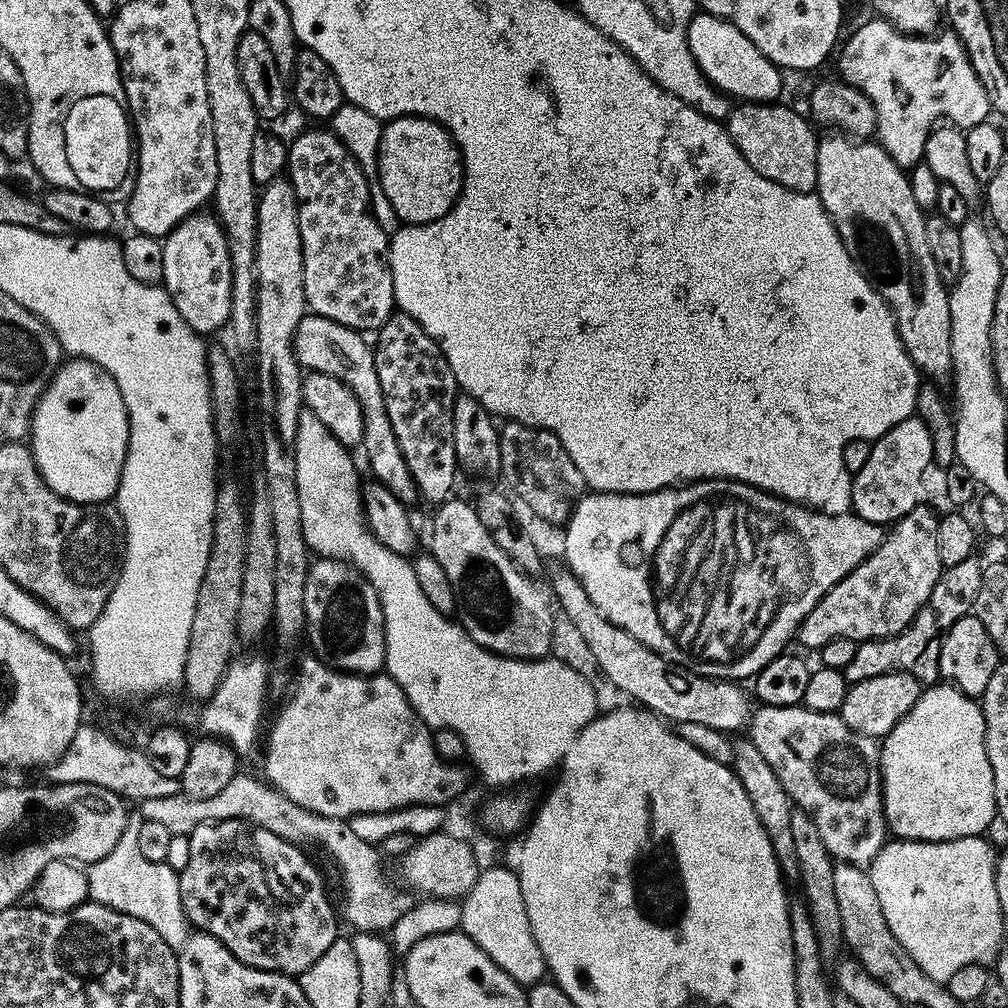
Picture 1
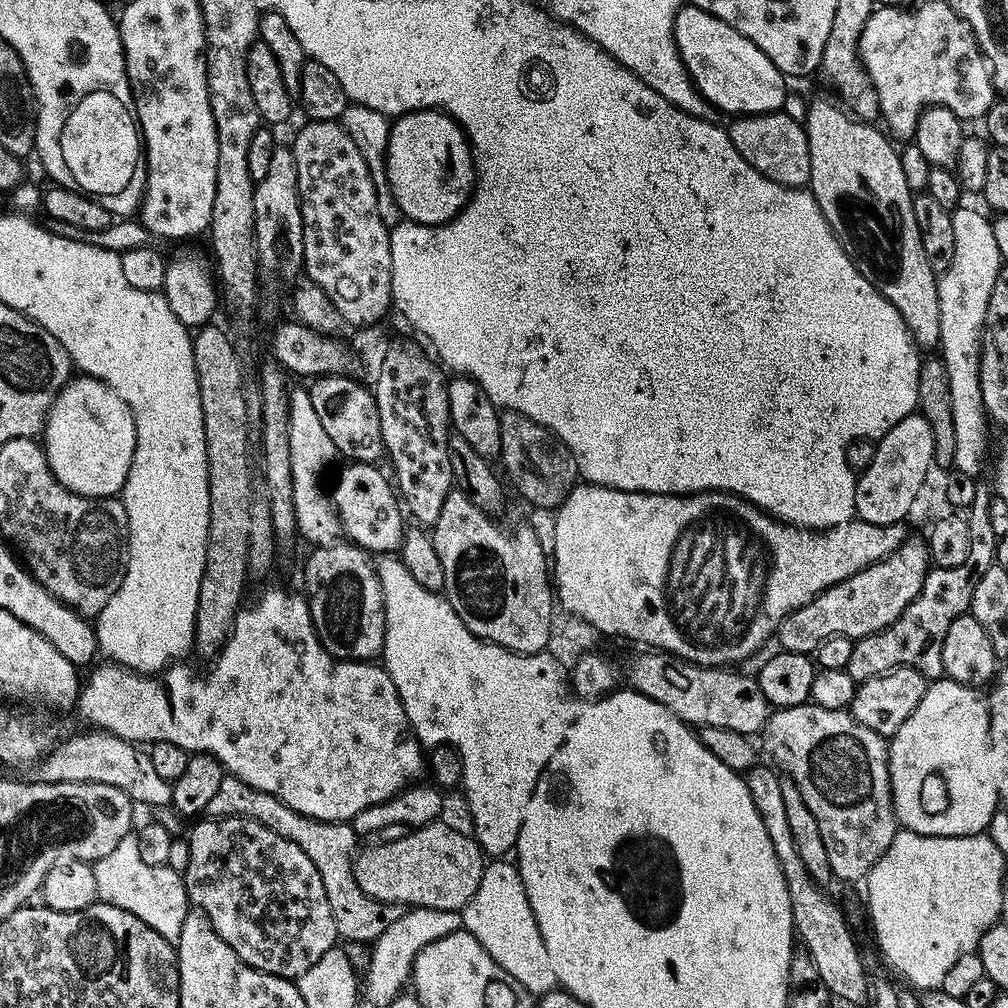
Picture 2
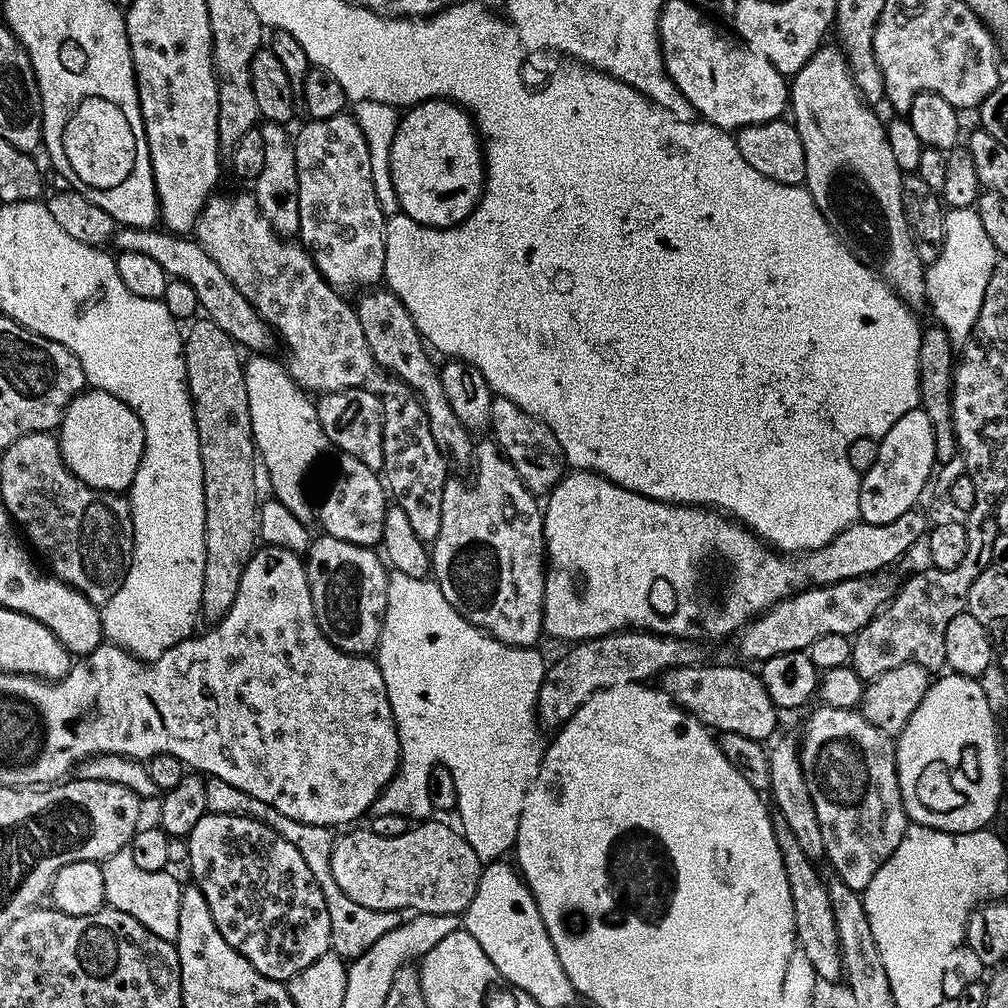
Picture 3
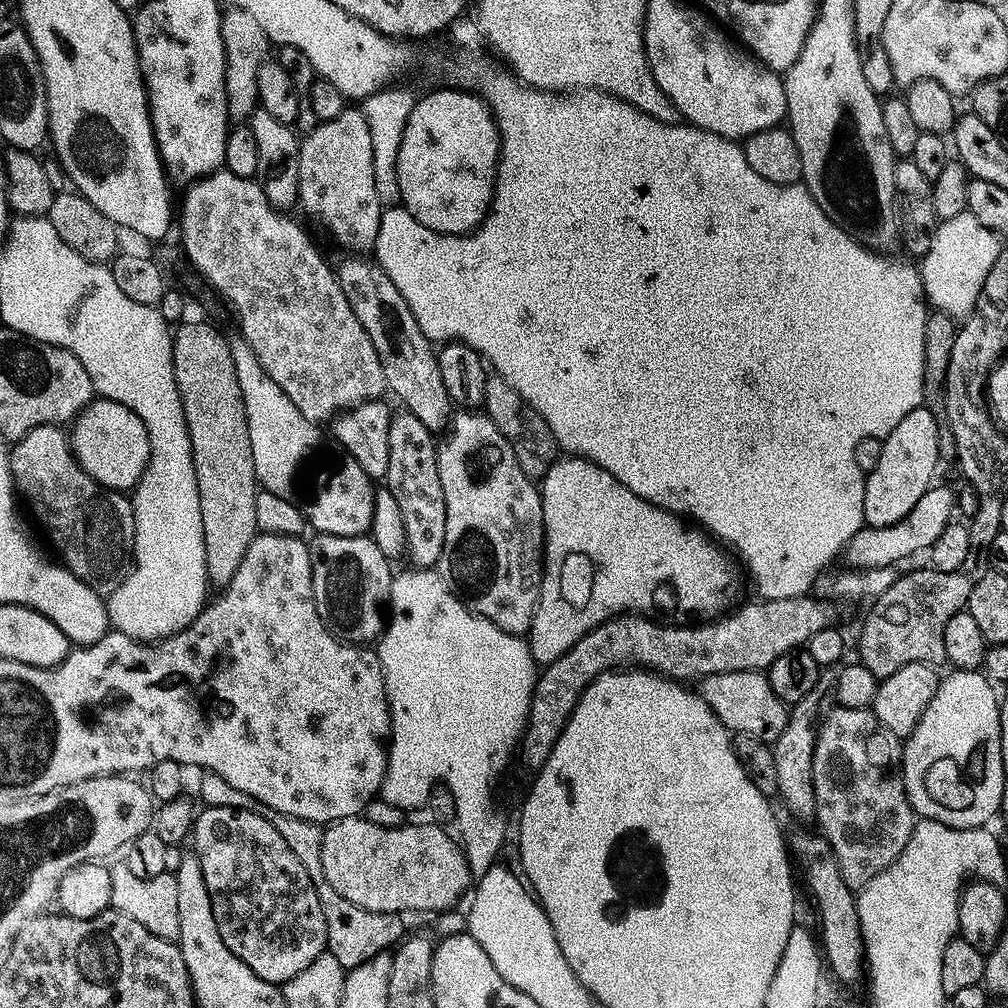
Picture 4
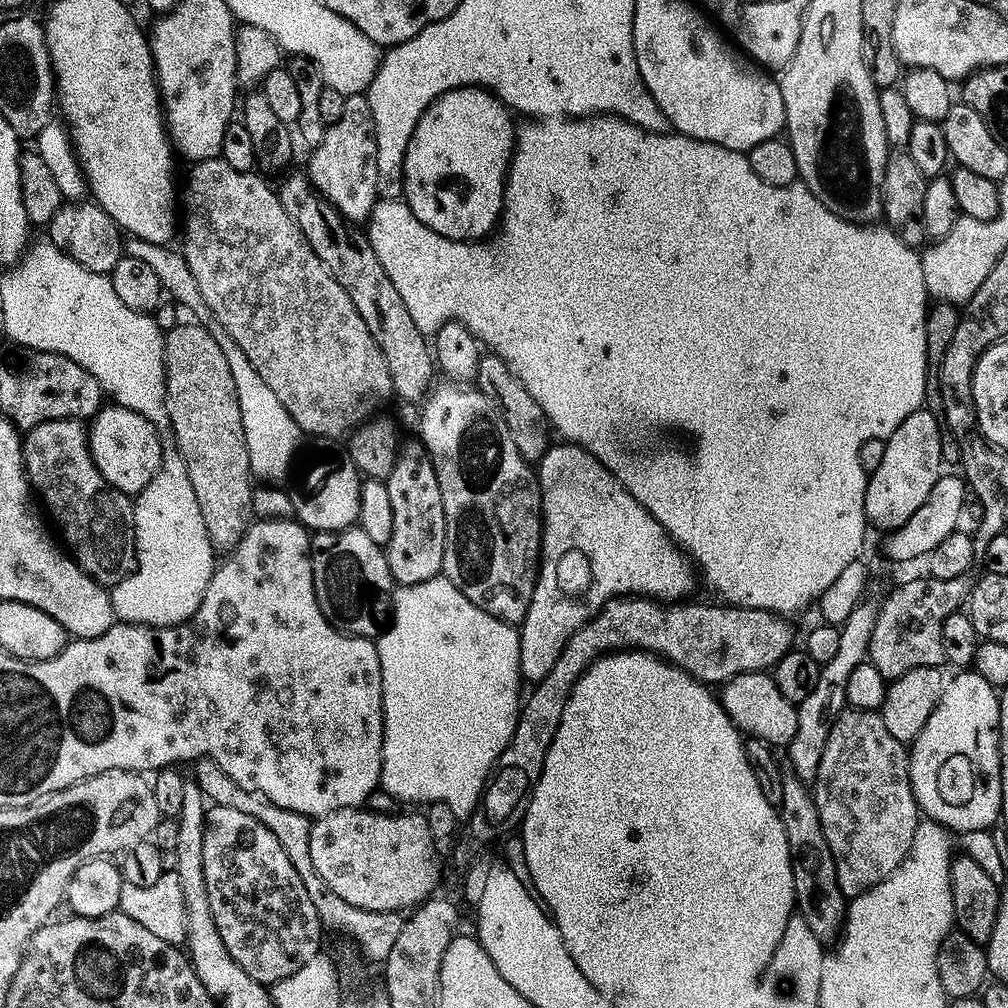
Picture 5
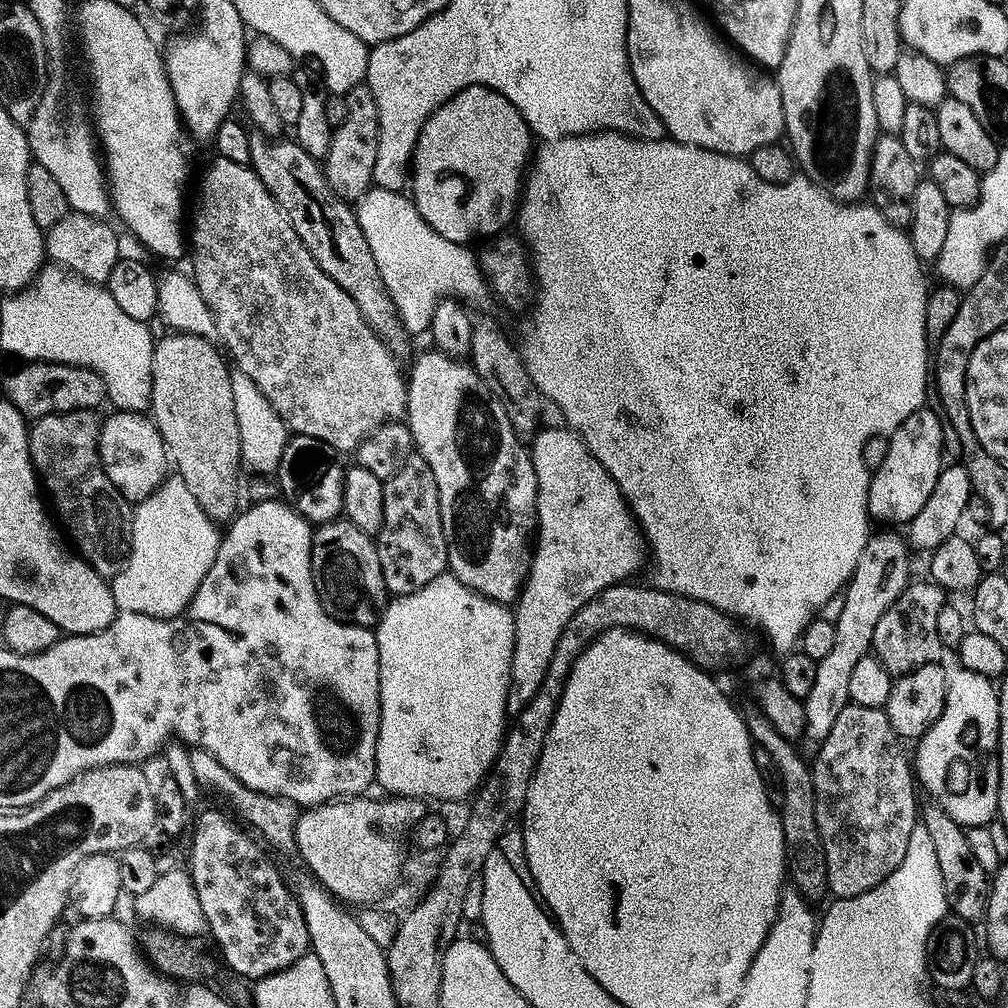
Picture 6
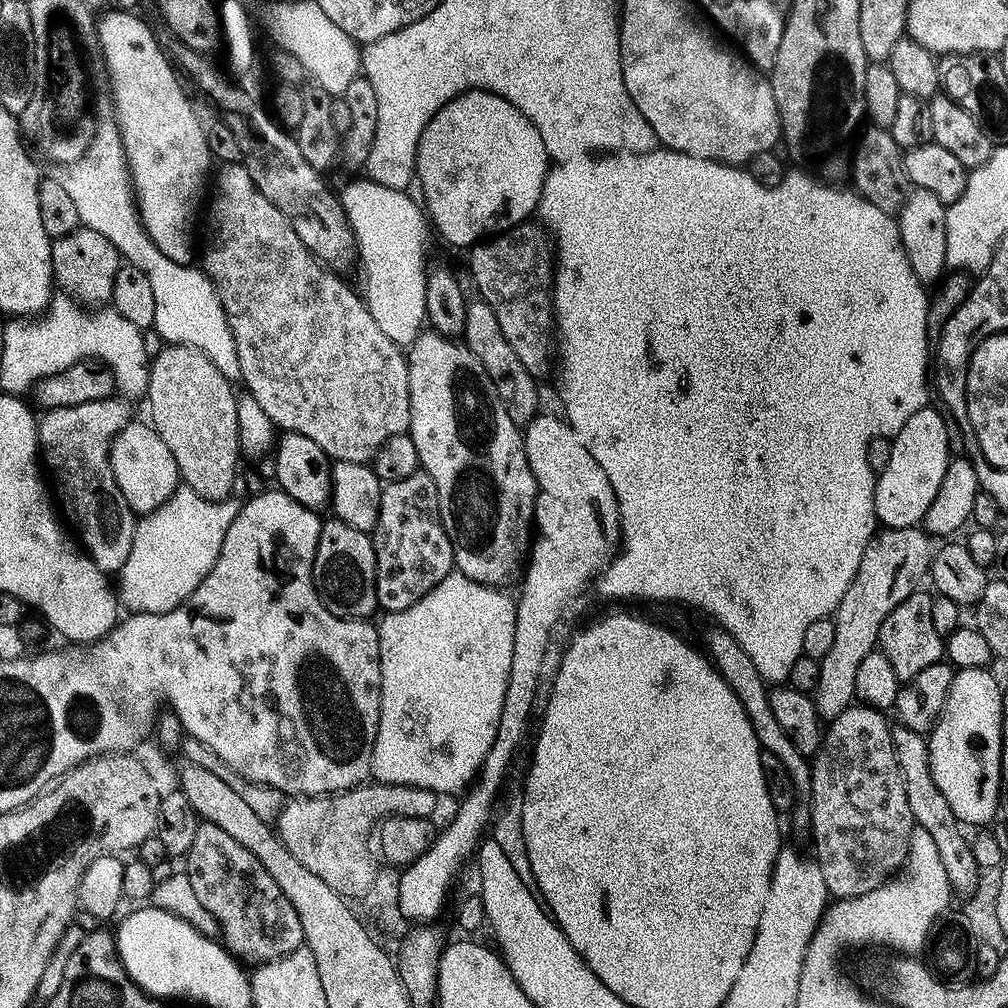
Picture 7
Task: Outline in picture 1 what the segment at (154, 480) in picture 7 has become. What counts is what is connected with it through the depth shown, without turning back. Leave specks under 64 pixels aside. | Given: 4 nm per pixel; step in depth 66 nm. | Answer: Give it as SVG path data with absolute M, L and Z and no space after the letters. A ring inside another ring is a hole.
M65 359L32 415L30 447L46 486L75 504L111 501L120 485L129 438L126 402L122 402L118 382L94 362Z

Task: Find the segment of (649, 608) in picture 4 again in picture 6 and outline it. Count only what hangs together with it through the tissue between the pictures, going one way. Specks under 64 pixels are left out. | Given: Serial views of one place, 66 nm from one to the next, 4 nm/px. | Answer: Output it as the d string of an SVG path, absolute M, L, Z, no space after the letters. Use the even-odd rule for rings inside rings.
M567 426L559 427L541 427L530 441L530 455L536 475L538 535L534 540L532 568L528 572L528 579L524 581L524 589L520 592L520 598L514 605L514 658L511 666L512 681L508 687L508 716L512 718L515 718L524 709L530 702L530 698L534 698L534 694L538 694L538 690L542 686L542 678L546 678L546 670L550 670L550 658L554 658L554 650L558 646L558 638L562 634L566 622L570 622L570 618L574 618L574 614L578 614L578 610L582 610L582 606L586 606L602 590L615 584L631 581L635 577L632 575L643 566L644 556L646 560L646 541L642 535L642 529L636 523L636 518L633 516L631 508L628 507L628 503L624 501L624 496L620 493L620 488L614 482L614 478L610 478L610 474L604 469L602 462L598 462L598 458L594 458L594 454L586 446L583 436L579 436Z

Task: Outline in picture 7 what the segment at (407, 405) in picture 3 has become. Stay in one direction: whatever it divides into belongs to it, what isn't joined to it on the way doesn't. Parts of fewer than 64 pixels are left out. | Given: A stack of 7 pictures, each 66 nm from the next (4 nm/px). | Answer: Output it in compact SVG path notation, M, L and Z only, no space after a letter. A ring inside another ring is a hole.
M417 470L400 481L390 481L383 485L377 522L370 535L376 559L376 602L381 609L384 608L385 613L401 612L414 606L414 602L430 594L430 590L434 590L434 586L438 586L438 582L442 582L442 578L454 570L450 538L440 521L438 490L434 486L434 478L430 478L428 472Z

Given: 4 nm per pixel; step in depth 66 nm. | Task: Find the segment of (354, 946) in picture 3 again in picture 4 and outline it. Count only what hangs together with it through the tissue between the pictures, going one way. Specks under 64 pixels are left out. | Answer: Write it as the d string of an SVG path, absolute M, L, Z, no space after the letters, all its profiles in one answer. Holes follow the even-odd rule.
M204 772L202 775L202 786L200 792L208 806L228 807L238 810L250 810L257 812L262 818L270 823L282 834L292 852L301 859L306 872L313 879L313 884L317 888L318 898L321 899L322 910L325 911L326 930L328 931L327 951L342 962L345 970L362 966L362 962L370 962L380 952L387 952L395 949L396 945L404 939L406 929L404 929L403 915L397 913L376 913L356 906L353 902L348 902L346 898L334 890L330 882L327 881L326 874L323 873L322 850L320 849L322 828L319 824L312 824L309 820L294 818L284 815L270 806L266 806L258 798L252 798L240 790L231 786L218 774Z

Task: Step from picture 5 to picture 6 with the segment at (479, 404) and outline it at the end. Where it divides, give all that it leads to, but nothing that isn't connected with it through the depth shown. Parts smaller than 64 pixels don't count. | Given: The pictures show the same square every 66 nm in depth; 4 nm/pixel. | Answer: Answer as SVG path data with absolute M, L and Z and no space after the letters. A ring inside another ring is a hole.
M439 350L424 352L416 360L416 365L406 376L408 385L408 406L406 409L406 423L412 431L415 451L426 462L430 462L430 470L434 474L434 482L438 482L438 502L442 514L442 530L446 534L446 550L448 551L448 572L458 578L470 590L482 594L487 600L493 600L499 604L515 605L520 598L520 592L524 589L524 581L528 579L528 572L532 568L532 553L534 551L534 533L538 528L536 515L536 475L532 465L532 457L525 441L514 434L510 426L510 418L502 406L502 402L478 378L478 374L472 369L471 363L455 356L447 356Z

